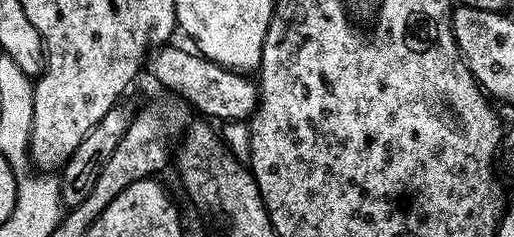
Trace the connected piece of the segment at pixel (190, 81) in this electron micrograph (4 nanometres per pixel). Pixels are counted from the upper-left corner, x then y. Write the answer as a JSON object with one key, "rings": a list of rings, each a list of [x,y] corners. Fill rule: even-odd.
{"rings":[[[160,47],[155,50],[156,77],[168,88],[165,90],[179,95],[185,102],[190,103],[195,112],[197,109],[201,113],[201,118],[217,117],[220,121],[247,122],[256,112],[258,85],[253,78],[252,81],[248,78],[251,76],[235,69],[223,69],[222,66],[200,56],[199,52],[187,53],[184,49],[168,48]]]}

